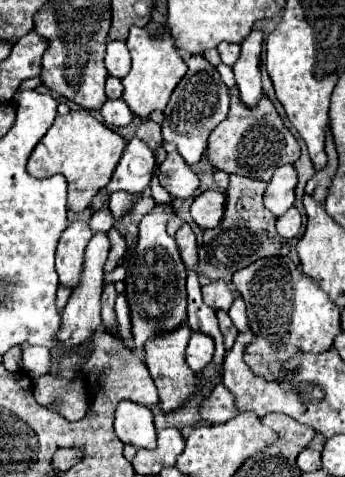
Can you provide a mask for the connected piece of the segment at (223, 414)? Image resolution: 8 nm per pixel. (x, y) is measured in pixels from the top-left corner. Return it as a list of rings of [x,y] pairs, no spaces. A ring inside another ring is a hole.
[[[218,383],[212,389],[212,393],[204,399],[200,413],[202,413],[202,419],[208,423],[224,423],[238,415],[236,397],[222,383]]]

